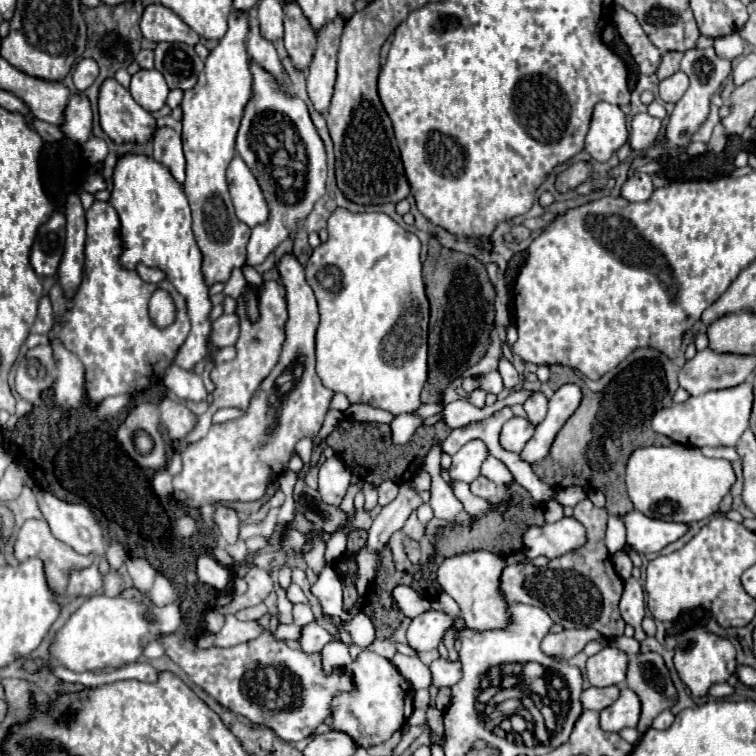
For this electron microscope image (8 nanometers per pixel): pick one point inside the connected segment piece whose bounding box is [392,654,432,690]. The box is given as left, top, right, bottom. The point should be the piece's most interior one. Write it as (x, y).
(414, 670)

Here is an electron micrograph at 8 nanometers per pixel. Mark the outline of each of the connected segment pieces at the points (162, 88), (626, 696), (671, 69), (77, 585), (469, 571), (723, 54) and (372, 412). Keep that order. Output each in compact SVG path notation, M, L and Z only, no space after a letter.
M138 70L132 76L130 82L130 94L132 98L148 112L160 110L166 104L166 96L168 96L168 86L164 82L164 76L156 70Z
M622 688L622 696L600 714L600 726L606 732L620 732L630 726L636 728L640 720L640 700L630 688Z
M664 52L662 58L660 58L660 66L658 66L656 76L658 78L672 76L674 72L680 70L680 60L682 60L682 54L680 52Z
M94 562L90 568L72 572L70 582L68 582L68 594L72 598L76 598L76 596L88 598L88 596L94 596L98 590L102 590L102 586L104 586L104 574L100 572L98 564Z
M486 550L468 552L460 556L446 558L438 568L438 582L446 594L450 594L460 604L460 616L464 618L466 626L480 632L492 628L508 628L508 600L500 592L500 572L504 572L506 560Z
M732 32L728 36L720 36L714 40L714 50L720 58L726 60L734 60L736 56L740 56L744 52L744 40L738 32Z
M350 404L350 408L344 410L344 416L352 418L352 420L360 420L360 422L382 422L382 424L388 424L394 418L394 414L372 408L368 404Z

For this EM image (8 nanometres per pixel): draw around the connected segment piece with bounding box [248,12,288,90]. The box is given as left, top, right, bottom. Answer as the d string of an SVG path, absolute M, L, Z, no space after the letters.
M252 12L252 16L250 16L248 54L250 54L262 68L266 68L268 72L272 72L284 90L288 88L288 78L286 78L284 70L282 70L280 58L276 56L276 50L274 50L272 42L270 42L270 40L264 40L264 38L260 36L260 28L258 28L258 20L256 20L256 14L254 14L254 12Z

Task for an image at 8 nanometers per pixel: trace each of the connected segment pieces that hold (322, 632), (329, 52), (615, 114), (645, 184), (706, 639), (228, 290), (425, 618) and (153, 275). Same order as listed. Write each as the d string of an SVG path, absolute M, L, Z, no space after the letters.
M314 620L314 622L306 624L306 626L302 626L298 644L300 644L300 648L304 652L312 654L312 652L320 652L324 648L324 644L330 642L330 640L332 640L332 634L326 628L322 628L322 624L318 624Z
M336 18L320 30L314 60L308 66L308 96L314 104L314 110L320 114L324 114L330 108L336 82L336 54L340 46L342 28L344 20Z
M598 102L592 114L592 124L586 136L586 152L598 160L608 162L628 142L628 124L620 106Z
M636 174L634 178L626 180L626 184L622 186L622 198L626 198L628 202L646 202L650 200L654 192L652 186L652 178L648 174Z
M690 628L678 636L678 646L674 650L674 666L678 670L680 680L690 688L690 692L698 698L706 696L714 684L728 682L728 678L736 672L736 648L730 640L718 638L710 634L706 628Z
M234 268L234 270L232 270L232 276L230 276L230 280L226 282L222 294L224 294L224 296L232 296L232 298L238 298L244 288L246 288L246 278L244 278L244 274L242 274L240 268Z
M428 610L410 622L406 632L408 644L418 652L436 650L438 644L442 642L444 630L450 628L452 624L454 624L454 616L442 610Z
M138 264L138 266L136 266L136 272L140 274L142 280L152 282L152 284L158 284L158 282L162 282L162 280L166 278L164 272L160 272L158 268L148 268L148 266L144 266L144 264Z

